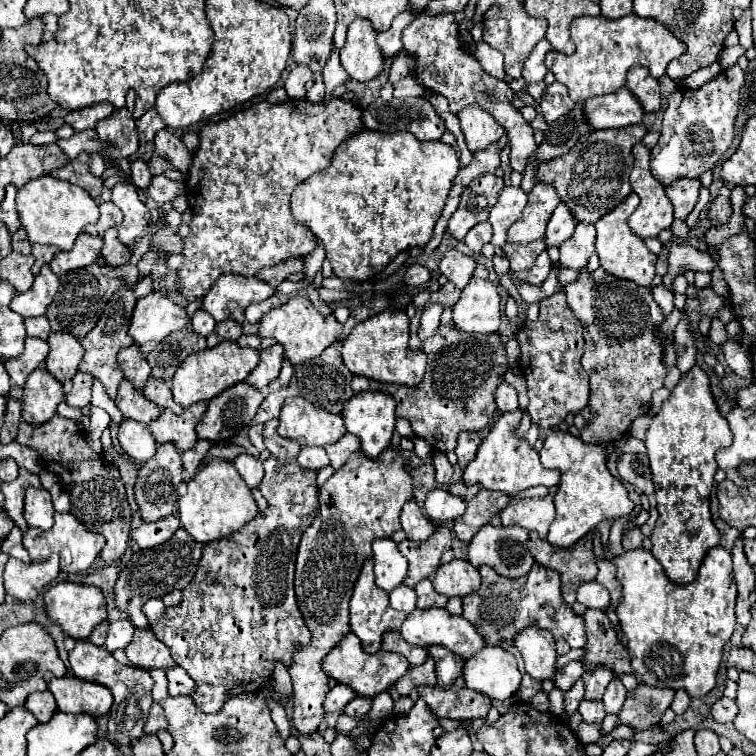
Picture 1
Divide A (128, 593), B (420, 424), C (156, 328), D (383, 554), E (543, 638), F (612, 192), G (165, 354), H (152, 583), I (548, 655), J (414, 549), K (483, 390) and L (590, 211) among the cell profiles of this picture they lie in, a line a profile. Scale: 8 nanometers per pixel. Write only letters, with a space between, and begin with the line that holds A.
A H
B K
C
D
E I
F L
G
J

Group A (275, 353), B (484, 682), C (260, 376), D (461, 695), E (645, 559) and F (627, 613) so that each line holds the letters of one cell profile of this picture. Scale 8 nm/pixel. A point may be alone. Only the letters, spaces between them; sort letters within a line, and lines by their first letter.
A C
B
D
E F

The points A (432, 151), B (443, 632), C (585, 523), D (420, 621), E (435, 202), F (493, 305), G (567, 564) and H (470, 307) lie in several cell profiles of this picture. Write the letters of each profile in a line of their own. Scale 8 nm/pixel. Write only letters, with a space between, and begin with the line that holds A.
A E
B D
C
F H
G

